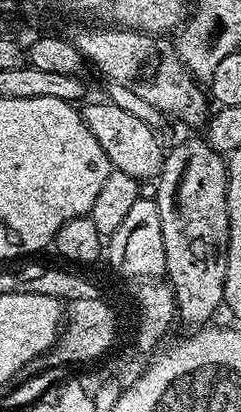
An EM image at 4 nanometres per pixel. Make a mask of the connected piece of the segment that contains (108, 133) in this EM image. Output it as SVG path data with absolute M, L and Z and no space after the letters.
M93 101L90 105L82 104L80 111L83 123L87 123L99 147L103 147L112 168L123 171L123 175L131 175L139 183L145 183L148 177L150 179L160 177L166 150L161 149L161 141L157 138L156 131L143 118L136 117L131 110L124 109L113 101Z

